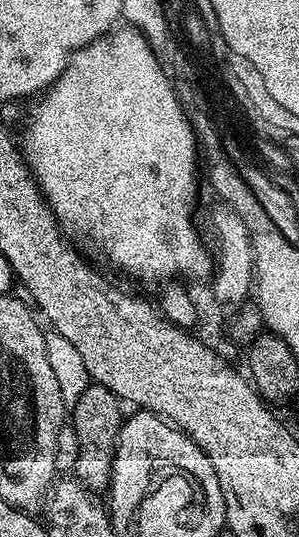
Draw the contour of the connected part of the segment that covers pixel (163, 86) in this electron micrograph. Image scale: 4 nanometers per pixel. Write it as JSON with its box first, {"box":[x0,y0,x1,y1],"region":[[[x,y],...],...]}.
{"box":[21,27,213,282],"region":[[[134,27],[119,28],[112,28],[110,33],[71,54],[61,76],[34,102],[35,110],[32,111],[31,118],[27,121],[27,130],[23,133],[21,157],[38,185],[39,192],[43,194],[44,201],[51,208],[51,214],[72,242],[84,241],[85,244],[92,245],[97,252],[107,256],[109,264],[116,265],[117,268],[124,269],[129,276],[140,277],[143,281],[162,282],[164,279],[178,278],[175,277],[178,273],[183,277],[210,278],[213,273],[213,257],[208,246],[207,249],[203,246],[203,241],[195,230],[195,192],[199,189],[198,183],[195,182],[195,176],[199,173],[198,167],[195,166],[195,129],[188,114],[185,111],[183,114],[185,109],[178,92],[173,87],[171,90],[172,78],[163,73],[143,34]]]}

